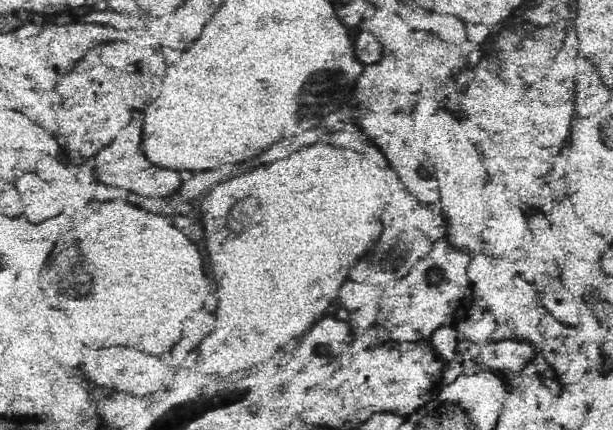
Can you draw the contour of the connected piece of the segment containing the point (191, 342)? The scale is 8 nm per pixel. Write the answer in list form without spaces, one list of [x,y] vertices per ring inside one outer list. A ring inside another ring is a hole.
[[[207,310],[193,314],[193,316],[185,322],[183,338],[181,338],[179,344],[169,352],[169,356],[173,358],[173,362],[175,362],[175,364],[181,364],[181,362],[185,360],[185,356],[187,356],[191,350],[195,350],[207,334],[211,334],[213,328],[215,328],[215,316],[213,316],[213,314],[209,314]]]

